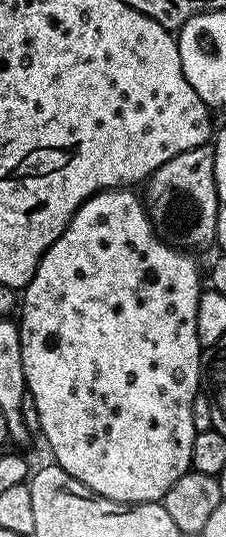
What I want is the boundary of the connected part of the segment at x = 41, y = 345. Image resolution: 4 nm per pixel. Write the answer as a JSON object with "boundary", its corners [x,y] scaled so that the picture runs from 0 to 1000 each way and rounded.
{"boundary":[[[580,350],[558,352],[478,352],[460,359],[420,359],[416,365],[381,378],[363,378],[363,385],[345,385],[345,393],[310,408],[310,415],[292,423],[292,430],[274,430],[274,438],[235,456],[204,467],[204,475],[186,475],[186,482],[168,490],[168,505],[150,505],[150,520],[133,520],[133,527],[106,533],[97,540],[97,559],[80,568],[80,603],[88,609],[88,637],[97,639],[97,691],[115,698],[115,713],[124,723],[115,732],[146,737],[164,745],[168,780],[181,782],[173,804],[212,819],[212,829],[230,834],[226,857],[243,864],[274,868],[296,881],[327,885],[327,892],[345,892],[381,907],[398,907],[398,914],[416,914],[434,922],[451,922],[469,929],[504,929],[540,933],[566,940],[619,940],[633,933],[721,935],[735,914],[752,914],[752,907],[770,907],[770,899],[788,892],[805,892],[814,881],[850,873],[850,857],[841,855],[841,840],[858,840],[858,818],[867,816],[867,797],[858,795],[858,773],[850,760],[858,758],[858,743],[867,734],[894,724],[894,644],[876,631],[876,557],[894,544],[894,493],[850,480],[827,469],[801,467],[774,456],[748,456],[686,426],[673,425],[673,408],[655,400],[642,376]]]}

